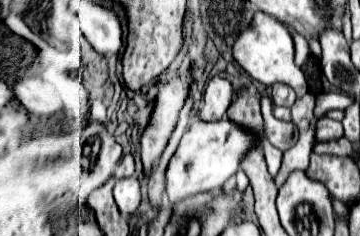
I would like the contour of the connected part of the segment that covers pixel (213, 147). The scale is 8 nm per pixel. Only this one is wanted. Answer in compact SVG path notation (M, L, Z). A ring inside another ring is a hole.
M197 119L193 127L181 137L179 151L175 151L175 155L167 165L165 191L169 201L179 203L197 193L219 189L229 177L235 175L243 153L247 153L251 145L253 145L253 137L227 119L213 121L213 123L205 123Z

